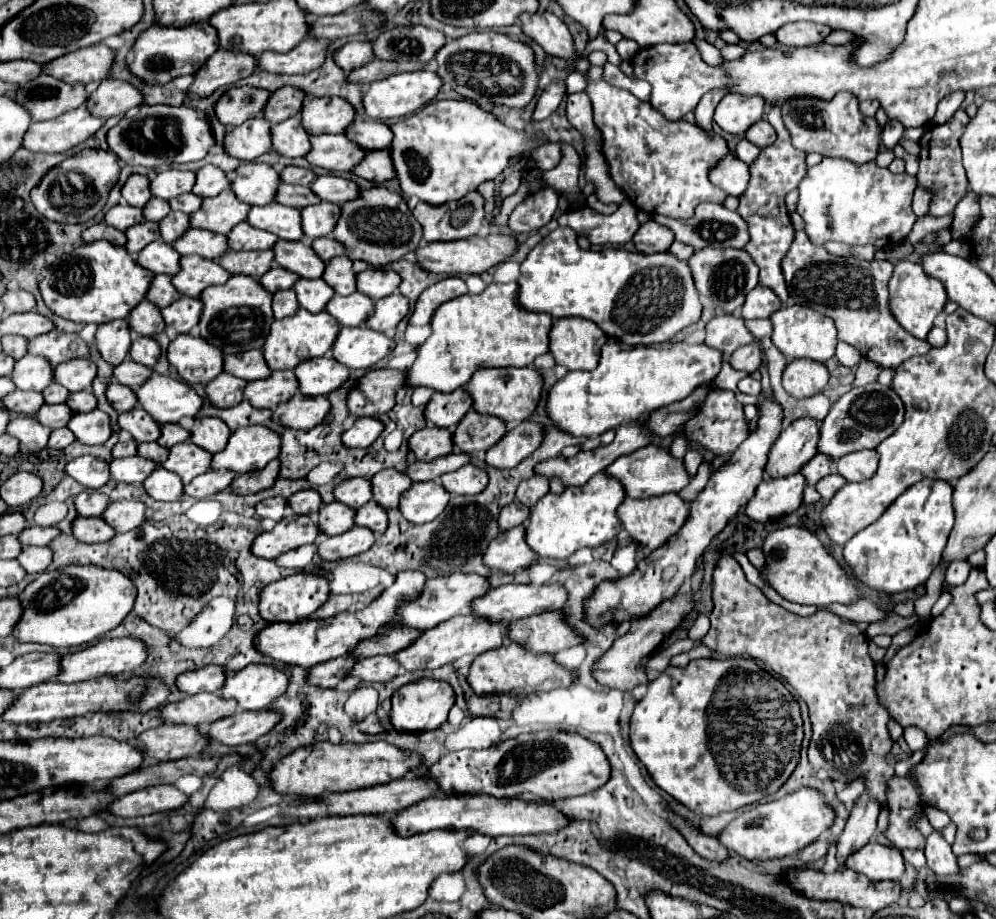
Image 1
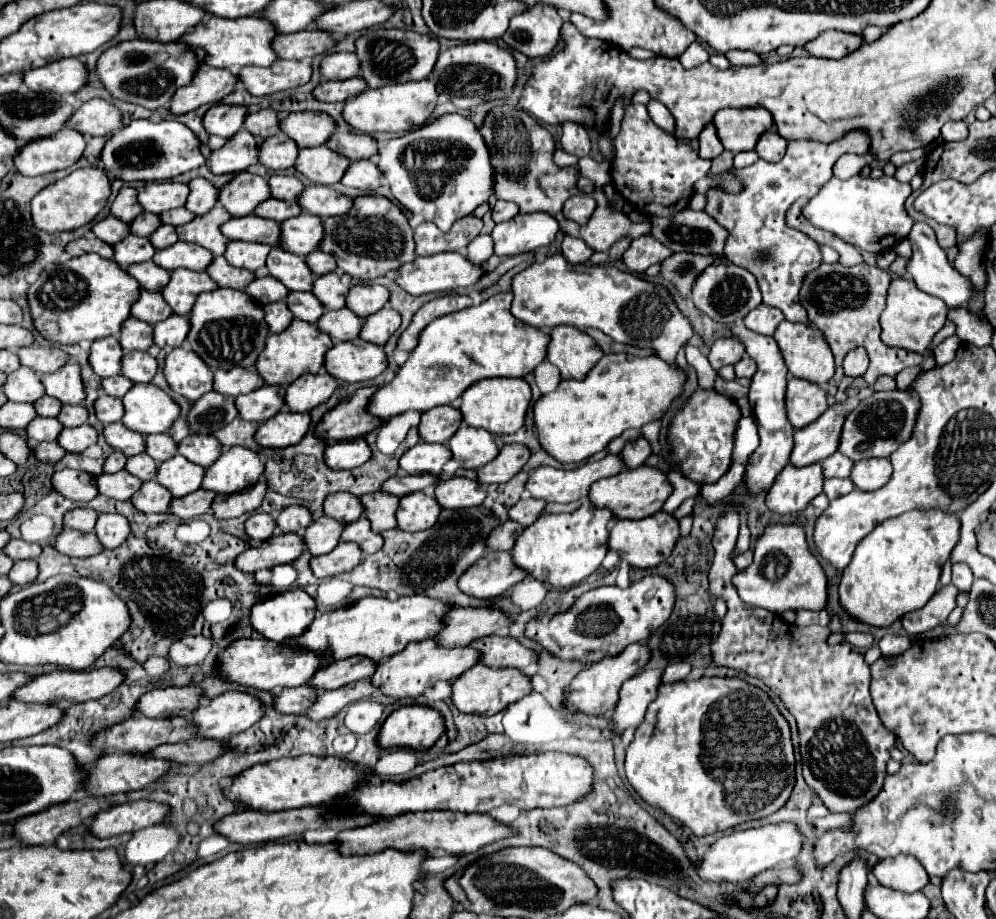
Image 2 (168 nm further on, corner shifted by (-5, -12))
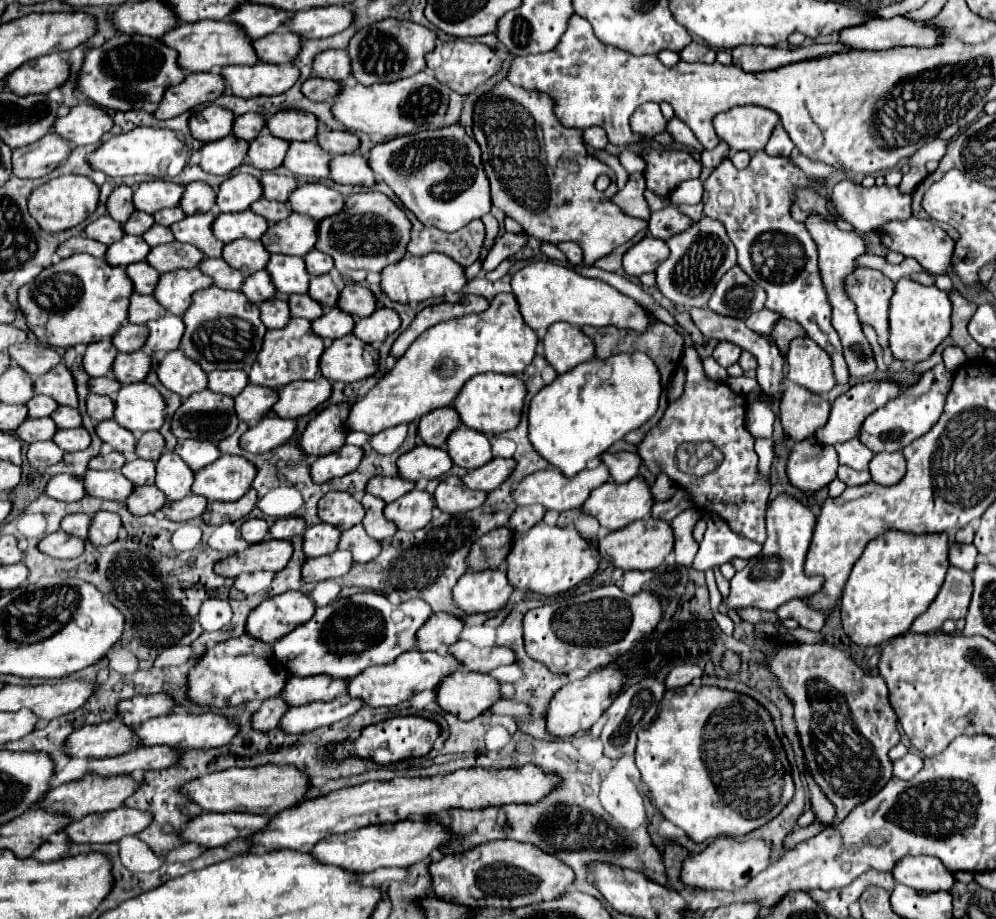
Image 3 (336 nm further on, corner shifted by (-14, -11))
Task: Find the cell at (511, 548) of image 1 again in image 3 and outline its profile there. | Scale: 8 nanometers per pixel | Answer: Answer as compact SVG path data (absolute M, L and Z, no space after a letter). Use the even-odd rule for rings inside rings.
M482 571L482 573L464 573L456 587L452 589L452 597L456 607L464 613L492 613L502 609L502 605L510 599L512 587L508 585L506 571Z

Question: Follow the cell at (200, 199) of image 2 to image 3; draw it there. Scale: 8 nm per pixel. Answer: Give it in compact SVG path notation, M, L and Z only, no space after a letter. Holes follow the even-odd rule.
M196 181L196 183L186 185L184 195L180 199L180 207L182 211L186 211L186 215L206 213L214 209L214 199L216 199L214 189L202 181Z

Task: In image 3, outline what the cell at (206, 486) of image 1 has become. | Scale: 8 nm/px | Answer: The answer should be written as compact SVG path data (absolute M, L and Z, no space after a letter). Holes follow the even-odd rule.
M186 495L184 499L180 501L172 501L172 503L166 503L160 513L166 517L166 519L172 519L172 521L190 521L190 519L196 519L204 513L208 501L202 499L200 495Z

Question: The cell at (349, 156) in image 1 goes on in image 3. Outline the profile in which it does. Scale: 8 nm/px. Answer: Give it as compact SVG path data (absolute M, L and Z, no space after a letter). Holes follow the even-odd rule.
M316 141L308 143L290 143L286 157L284 157L284 167L290 169L294 175L302 177L314 177L314 179L324 179L328 177L328 163L330 163L330 153L326 153Z

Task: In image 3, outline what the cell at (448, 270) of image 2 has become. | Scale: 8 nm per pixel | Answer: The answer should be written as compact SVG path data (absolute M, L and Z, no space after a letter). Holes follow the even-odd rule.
M432 251L424 257L412 257L406 255L404 259L400 259L400 263L392 263L382 271L382 281L380 281L380 289L382 293L396 301L396 303L420 303L432 297L444 297L448 291L460 291L466 285L466 277L464 277L464 267L458 267L458 263L454 263L452 259L448 259L448 255Z

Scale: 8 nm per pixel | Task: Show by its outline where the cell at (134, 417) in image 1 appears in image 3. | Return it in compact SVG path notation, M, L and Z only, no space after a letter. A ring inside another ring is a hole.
M106 419L100 421L94 427L94 433L108 445L112 445L116 451L120 451L122 455L126 455L126 459L134 459L134 445L136 445L136 437L126 431L124 427L120 427L114 419Z

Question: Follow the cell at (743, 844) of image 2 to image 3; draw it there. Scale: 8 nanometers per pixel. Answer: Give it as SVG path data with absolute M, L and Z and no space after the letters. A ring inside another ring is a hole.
M716 837L710 841L710 845L694 855L688 857L682 863L680 869L680 881L684 885L696 887L696 889L724 889L724 891L738 891L744 887L754 875L766 869L770 863L770 845L760 841L760 839L750 839L750 841L734 841L732 837Z

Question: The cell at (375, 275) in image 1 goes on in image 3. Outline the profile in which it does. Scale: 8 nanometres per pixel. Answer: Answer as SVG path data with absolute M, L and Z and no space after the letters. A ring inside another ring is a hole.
M348 283L340 291L340 299L338 299L336 307L340 307L342 311L348 311L352 317L360 319L360 317L368 317L374 313L376 299L366 287L362 287L358 283Z

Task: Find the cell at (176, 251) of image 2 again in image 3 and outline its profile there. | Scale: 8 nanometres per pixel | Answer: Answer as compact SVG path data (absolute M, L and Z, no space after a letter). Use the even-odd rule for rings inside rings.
M172 241L172 243L152 247L146 263L152 265L158 273L168 273L168 271L176 271L182 267L184 269L198 267L202 257L204 255L200 249L196 249L192 245L184 245L180 241Z

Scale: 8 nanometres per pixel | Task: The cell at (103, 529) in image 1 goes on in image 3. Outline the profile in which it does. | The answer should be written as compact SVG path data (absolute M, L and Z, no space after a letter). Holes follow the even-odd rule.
M56 531L56 533L46 535L38 543L38 549L44 555L56 557L56 559L74 559L74 557L78 557L84 551L84 543L86 543L86 539L66 535L64 531Z

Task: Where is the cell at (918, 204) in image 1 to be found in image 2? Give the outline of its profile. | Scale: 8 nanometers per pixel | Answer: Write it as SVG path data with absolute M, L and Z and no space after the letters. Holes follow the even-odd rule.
M915 222L913 230L909 234L909 240L913 244L913 256L907 262L907 272L915 280L917 288L931 294L931 296L941 298L951 310L953 308L965 308L969 304L969 300L975 298L977 290L973 288L973 284L967 276L959 274L953 266L949 266L949 262L945 258L945 252L939 248L939 244L935 240L933 228L927 222Z

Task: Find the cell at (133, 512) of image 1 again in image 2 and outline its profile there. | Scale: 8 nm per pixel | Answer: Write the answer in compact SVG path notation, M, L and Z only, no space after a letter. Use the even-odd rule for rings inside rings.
M101 514L95 526L95 534L105 548L117 548L131 534L131 526L123 514Z

